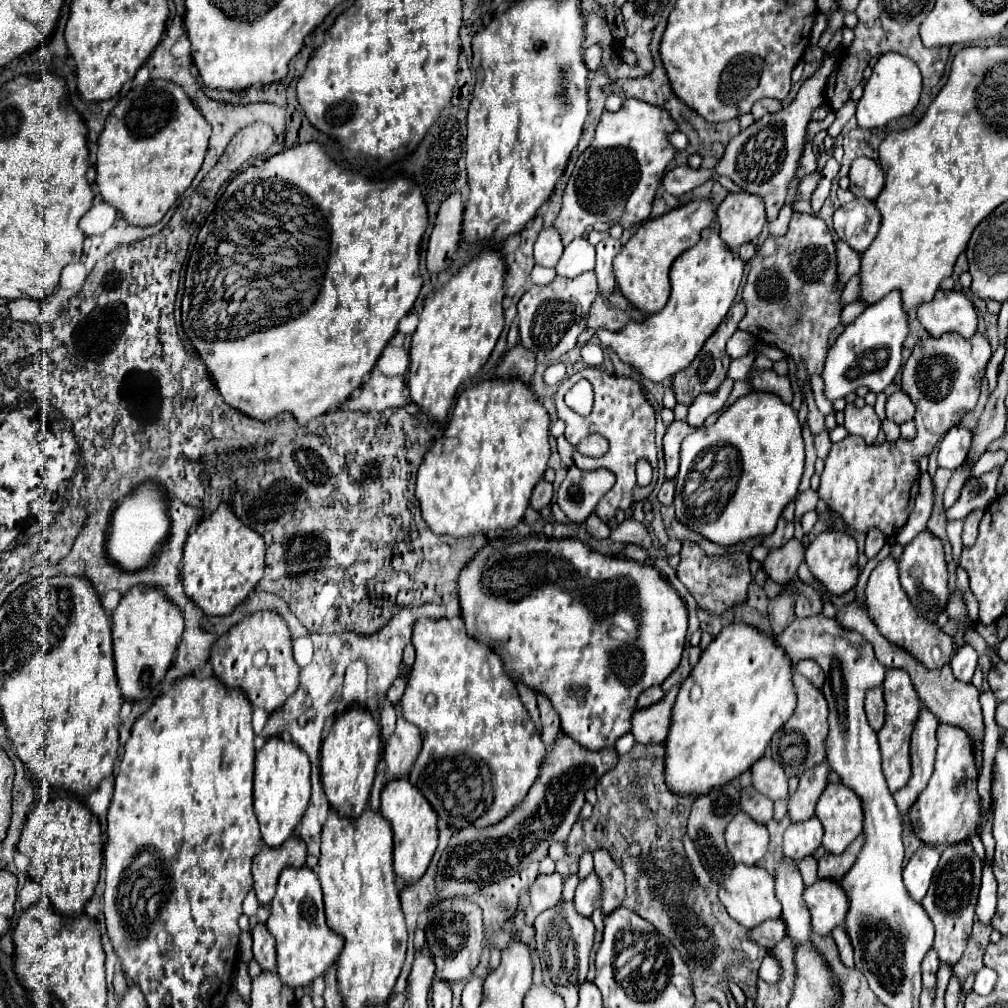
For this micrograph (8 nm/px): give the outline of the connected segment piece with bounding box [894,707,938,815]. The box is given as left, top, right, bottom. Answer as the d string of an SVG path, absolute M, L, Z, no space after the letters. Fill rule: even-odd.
M922 707L916 727L912 731L912 745L910 745L912 775L906 787L894 793L894 801L902 815L908 813L908 807L916 801L916 797L930 779L934 767L934 751L936 751L936 729L938 729L936 715L928 707Z

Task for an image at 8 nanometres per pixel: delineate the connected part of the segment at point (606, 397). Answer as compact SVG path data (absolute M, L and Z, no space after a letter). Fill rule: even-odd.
M588 367L582 369L580 373L572 375L570 379L562 381L558 391L554 393L554 405L556 405L556 413L558 419L564 421L566 429L564 429L564 437L566 441L576 447L584 437L592 435L592 433L600 433L610 441L610 449L604 457L592 459L592 457L584 457L574 449L574 465L582 471L596 471L596 469L608 469L616 475L616 483L614 487L608 491L608 495L602 497L602 501L596 507L598 517L604 523L610 523L618 511L626 511L630 505L648 499L648 495L652 493L654 483L640 487L636 483L636 473L634 473L634 465L638 459L646 457L654 471L656 471L656 447L654 447L654 425L656 425L656 413L654 407L650 405L650 401L642 395L642 389L636 381L632 379L624 379L624 377L616 377L616 375L608 375L602 369L596 367ZM578 379L588 379L594 387L594 409L588 417L580 417L578 413L574 413L570 407L566 407L564 403L564 393L578 381Z

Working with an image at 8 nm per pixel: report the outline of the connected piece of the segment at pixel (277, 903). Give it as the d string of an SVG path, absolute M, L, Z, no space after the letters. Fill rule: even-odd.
M286 867L280 873L276 897L270 905L270 919L266 923L270 935L276 939L278 951L278 975L288 987L306 987L316 977L336 963L344 941L326 927L322 887L316 873L308 867Z

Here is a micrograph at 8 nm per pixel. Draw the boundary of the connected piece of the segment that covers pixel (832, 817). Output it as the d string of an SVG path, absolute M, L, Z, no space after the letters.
M830 783L822 791L820 801L816 805L816 817L824 825L824 841L822 841L822 847L828 853L842 853L862 833L864 813L860 811L860 799L858 799L858 795L854 791L848 791L848 787L844 787L842 783Z

